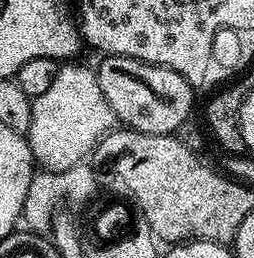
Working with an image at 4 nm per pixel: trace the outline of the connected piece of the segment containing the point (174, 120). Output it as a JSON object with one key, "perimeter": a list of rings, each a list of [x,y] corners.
{"perimeter":[[[106,54],[95,66],[99,88],[113,110],[113,117],[128,129],[144,134],[173,134],[190,117],[195,87],[166,66],[156,66],[138,58]]]}

